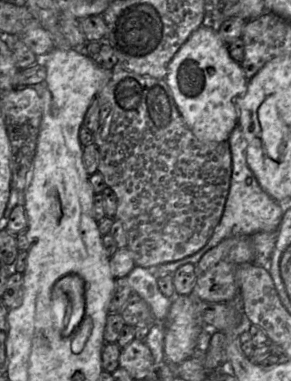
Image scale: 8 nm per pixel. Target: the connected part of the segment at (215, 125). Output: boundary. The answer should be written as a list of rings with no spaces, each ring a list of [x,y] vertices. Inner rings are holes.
[[[202,24],[176,52],[165,77],[177,108],[192,133],[201,141],[224,142],[238,125],[239,102],[248,80],[241,65],[229,54],[217,28]]]

